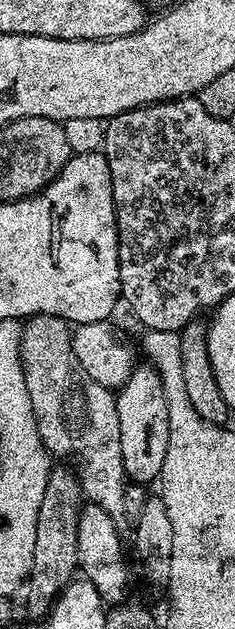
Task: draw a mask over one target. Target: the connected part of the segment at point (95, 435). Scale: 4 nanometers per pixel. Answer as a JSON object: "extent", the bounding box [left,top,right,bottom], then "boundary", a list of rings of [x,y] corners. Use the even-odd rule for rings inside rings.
{"extent":[20,313,130,531],"boundary":[[[38,313],[34,317],[29,317],[23,322],[20,331],[20,358],[22,359],[22,367],[26,375],[26,391],[30,391],[30,404],[34,407],[34,419],[38,423],[38,435],[42,439],[42,443],[48,448],[48,452],[52,454],[53,458],[60,459],[60,457],[69,457],[70,460],[76,461],[74,464],[74,472],[80,481],[81,494],[91,504],[102,507],[102,511],[106,511],[106,515],[110,515],[110,519],[116,524],[116,528],[124,531],[129,528],[130,522],[124,513],[124,491],[126,488],[126,478],[124,475],[124,468],[122,467],[122,435],[118,427],[118,411],[116,410],[116,393],[111,389],[102,387],[101,385],[89,384],[88,389],[80,389],[80,384],[85,384],[86,378],[84,372],[80,370],[78,359],[72,350],[72,335],[73,330],[70,328],[69,322],[63,321],[60,317],[54,315],[46,315],[45,313]]]}

